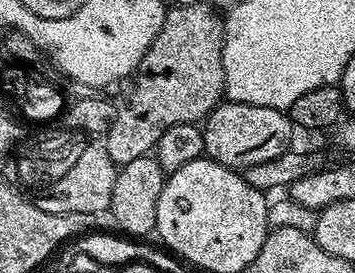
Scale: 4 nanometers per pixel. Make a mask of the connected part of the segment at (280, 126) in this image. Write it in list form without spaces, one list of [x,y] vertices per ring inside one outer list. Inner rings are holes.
[[[220,102],[202,124],[203,154],[232,169],[244,169],[270,161],[288,150],[293,124],[284,112],[261,105]]]

